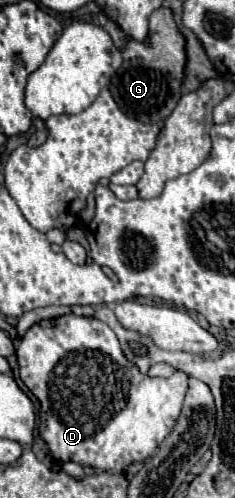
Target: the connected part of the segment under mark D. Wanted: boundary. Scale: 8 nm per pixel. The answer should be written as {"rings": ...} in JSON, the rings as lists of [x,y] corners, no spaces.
{"rings":[[[74,314],[34,324],[22,336],[16,354],[22,382],[40,400],[40,436],[48,452],[52,452],[56,460],[74,460],[82,466],[108,472],[122,472],[130,462],[146,460],[156,452],[180,416],[190,378],[182,370],[176,370],[170,378],[142,374],[138,366],[124,356],[116,334],[104,322]]]}

